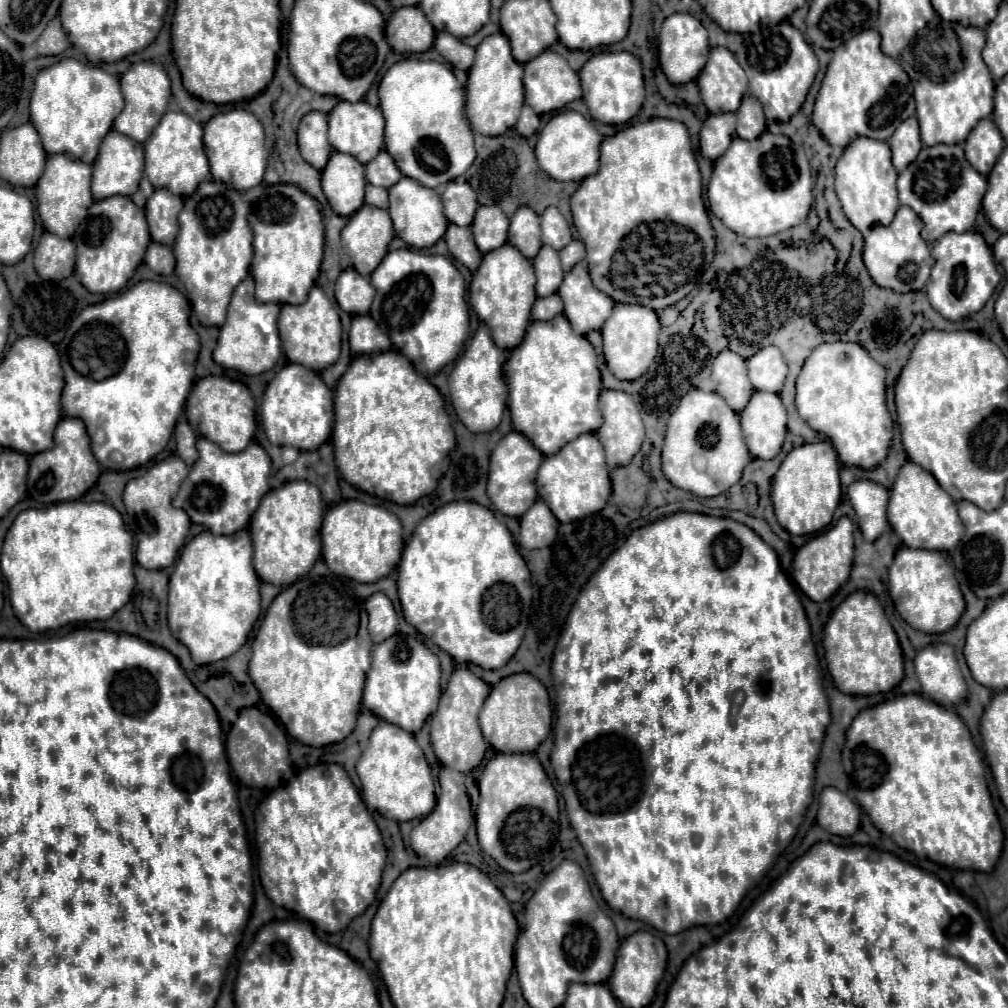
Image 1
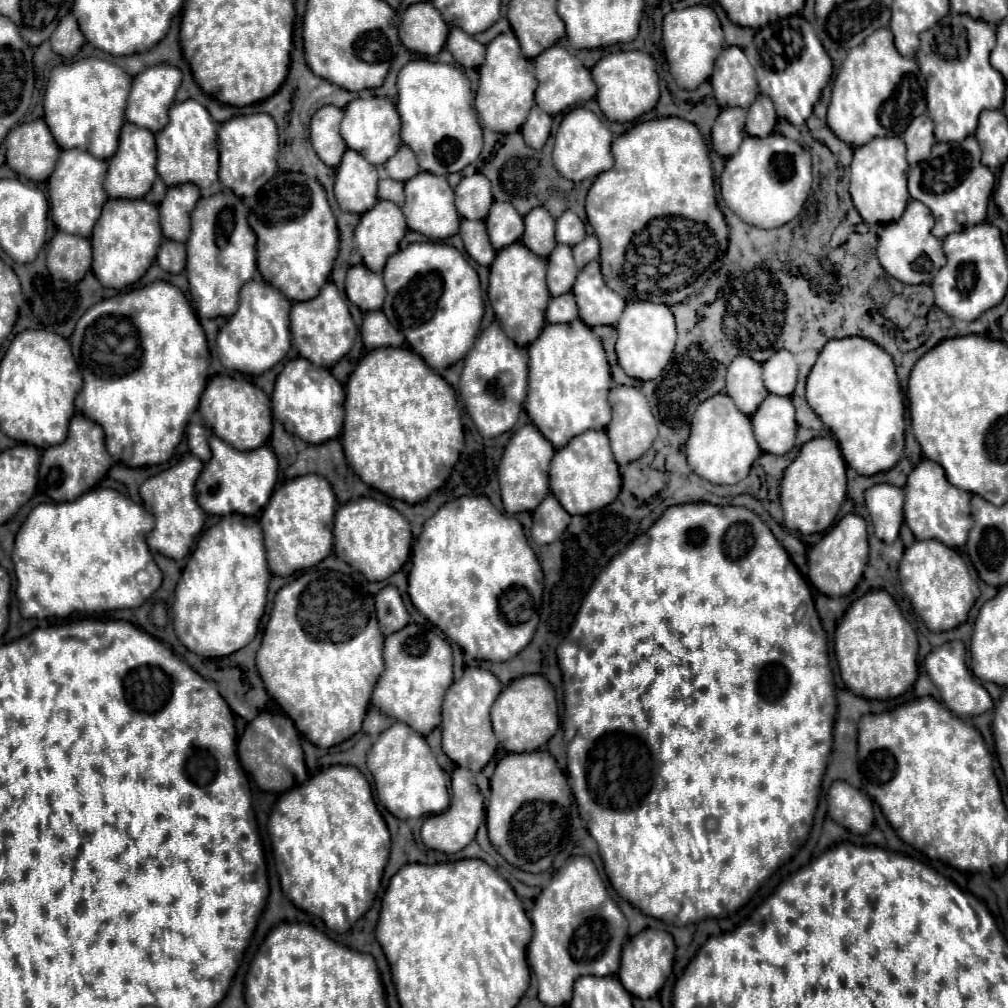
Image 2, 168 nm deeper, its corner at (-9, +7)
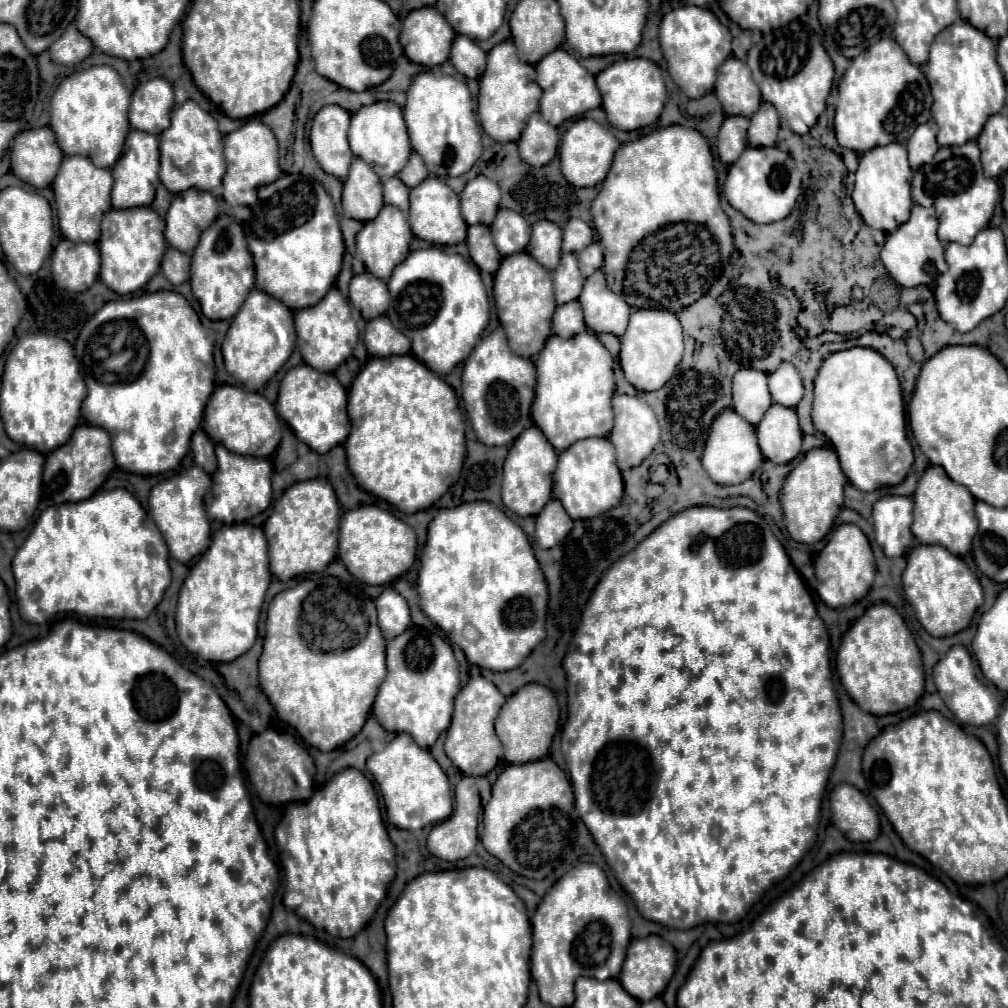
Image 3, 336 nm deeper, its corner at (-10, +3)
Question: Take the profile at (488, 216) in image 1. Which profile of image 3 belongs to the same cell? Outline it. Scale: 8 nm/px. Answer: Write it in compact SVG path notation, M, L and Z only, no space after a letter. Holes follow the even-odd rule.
M500 209L496 213L494 223L490 225L496 249L500 255L512 255L526 249L530 239L530 225L522 215L516 215L516 211Z

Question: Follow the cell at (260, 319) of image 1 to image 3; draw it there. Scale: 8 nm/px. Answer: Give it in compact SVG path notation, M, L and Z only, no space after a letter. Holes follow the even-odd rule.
M252 289L224 337L224 367L234 379L244 383L246 389L258 391L286 363L286 359L292 355L294 343L296 333L292 323L292 309L284 307L284 303L280 303L276 297L260 289Z

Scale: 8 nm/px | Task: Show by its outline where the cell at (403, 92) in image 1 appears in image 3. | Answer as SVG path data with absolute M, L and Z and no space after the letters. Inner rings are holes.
M434 71L418 73L408 89L404 119L412 149L420 153L428 171L436 177L458 177L478 161L482 153L480 125L472 109L472 95L466 81Z

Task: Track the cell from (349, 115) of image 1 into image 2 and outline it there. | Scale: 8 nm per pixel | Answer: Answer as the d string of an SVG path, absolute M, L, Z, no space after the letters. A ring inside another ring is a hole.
M359 97L345 107L341 135L349 149L359 151L371 165L387 163L401 147L401 117L395 103L387 97Z

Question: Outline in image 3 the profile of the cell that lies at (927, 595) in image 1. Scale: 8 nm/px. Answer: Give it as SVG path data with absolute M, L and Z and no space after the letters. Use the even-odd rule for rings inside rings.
M916 545L908 555L908 565L902 573L904 595L914 607L916 619L932 637L946 637L966 629L984 601L978 577L970 567L948 549L940 545Z

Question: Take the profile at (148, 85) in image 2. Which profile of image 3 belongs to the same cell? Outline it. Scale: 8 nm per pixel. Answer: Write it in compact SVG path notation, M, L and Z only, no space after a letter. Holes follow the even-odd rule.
M156 77L136 87L130 103L130 125L134 129L160 135L168 129L170 111L174 107L174 91L168 79Z

